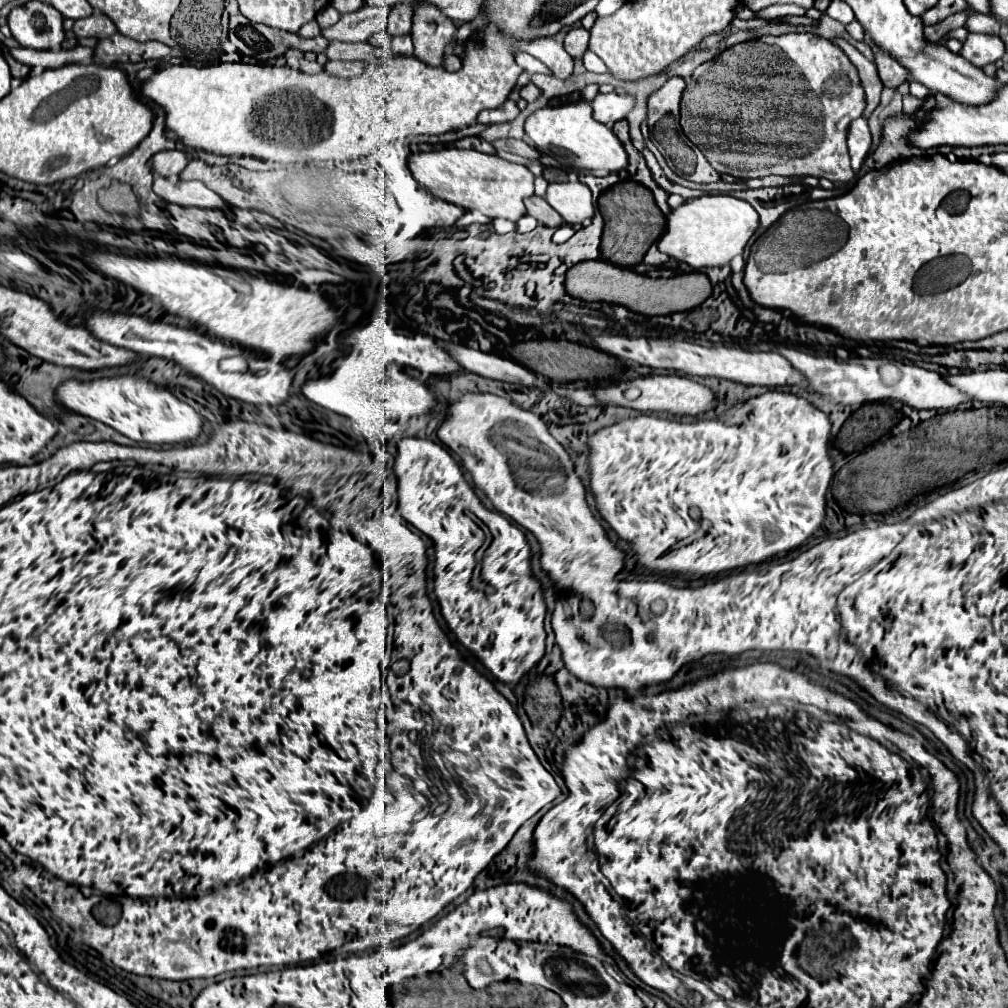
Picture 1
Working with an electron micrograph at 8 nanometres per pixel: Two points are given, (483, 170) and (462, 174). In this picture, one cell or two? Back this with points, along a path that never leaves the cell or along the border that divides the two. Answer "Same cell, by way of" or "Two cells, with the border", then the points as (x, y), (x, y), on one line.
Same cell, by way of (471, 168)

